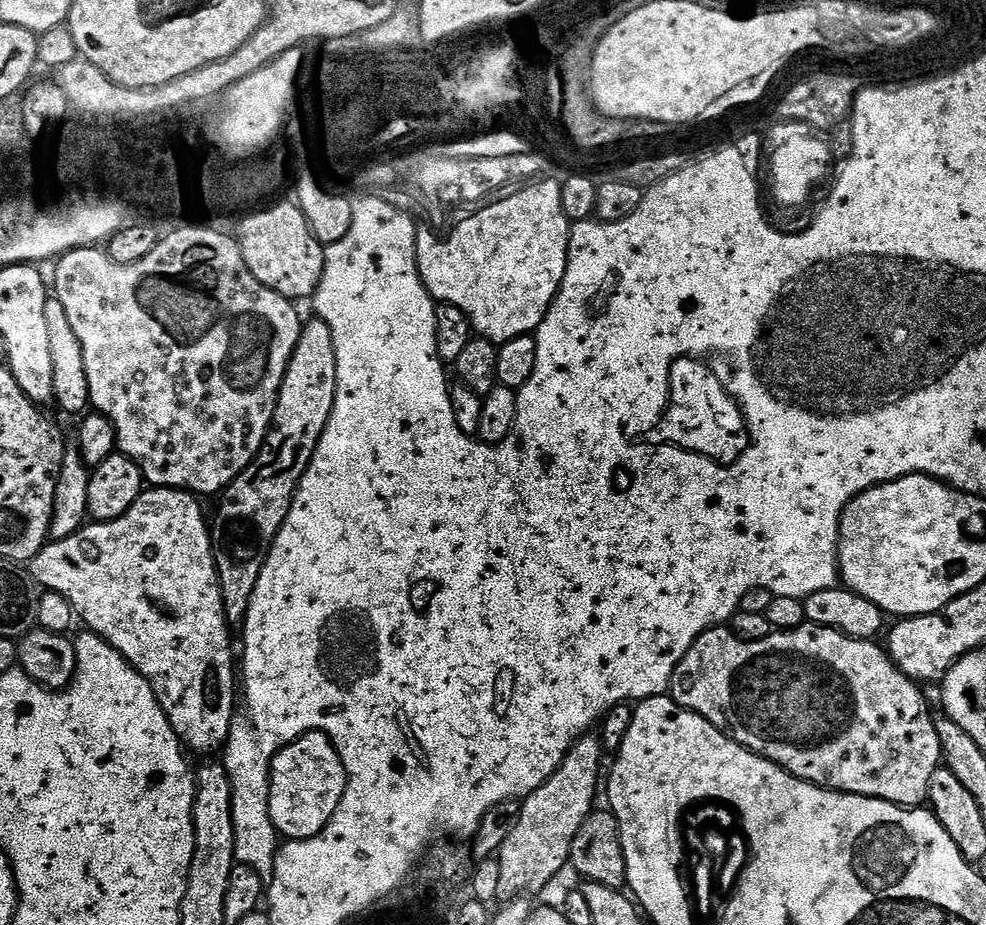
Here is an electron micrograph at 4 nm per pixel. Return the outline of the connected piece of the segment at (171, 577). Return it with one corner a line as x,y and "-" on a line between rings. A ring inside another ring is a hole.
149,487
140,493
134,506
122,518
106,520
103,522
88,522
83,528
79,528
70,538
52,540
45,544
44,549
30,562
30,576
33,581
41,584
41,589
60,594
66,598
79,623
89,632
97,632
111,648
118,650
132,665
142,678
150,682
162,710
166,714
168,724
174,735
185,749
192,752
216,752
219,753
227,742
228,733
232,731
234,717
232,707
238,704
238,672
232,669
232,636
230,625
224,618
222,592
219,588
219,571
216,559
212,553
212,533
210,520
200,509
201,501
193,493
184,492
181,488
157,488

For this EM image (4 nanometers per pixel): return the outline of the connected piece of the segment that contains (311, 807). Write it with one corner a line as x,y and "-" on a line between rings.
308,732
305,736
300,736
294,742
284,745
281,752
277,752
271,760
271,772
269,774
269,814
270,818
273,820
273,826
276,827
276,831
281,837
287,838
288,840
309,840
314,838
318,833
320,833
324,827
329,824
332,820
332,815
334,810
338,810
338,802
342,802
342,794
346,790
348,785
348,775
344,769
344,763
342,758
338,754
338,750
334,745
332,745
332,739
325,736
323,732

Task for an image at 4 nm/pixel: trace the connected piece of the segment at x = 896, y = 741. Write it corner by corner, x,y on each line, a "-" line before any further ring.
805,623
789,632
773,630
762,642
742,642
727,627
717,626
704,632
697,638
690,650
678,662
672,675
670,695
678,706
706,718
718,730
725,732
734,742
746,746
754,754
774,762
783,768
789,776
796,776
819,788
830,788
834,792
849,792
852,796
869,796
875,800
885,800
898,804
901,808
919,808
928,799
930,778
936,768
941,767
940,739
936,729
936,720
932,716
933,709
924,696
924,688
917,681
909,680
888,655
883,647
880,648
872,640
856,640
833,628
823,628
817,624

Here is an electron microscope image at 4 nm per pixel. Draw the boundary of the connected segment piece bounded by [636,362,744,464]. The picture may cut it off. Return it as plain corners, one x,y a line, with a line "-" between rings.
678,362
670,370
670,388
674,392
674,400
680,408
686,410
672,410
670,416
664,420
662,428
656,434
648,434
648,438
640,438
638,452
646,446
658,446
658,444
682,444
688,448
694,448
696,452
708,454
720,464
734,464
734,456
744,446
744,432
742,432
742,412
738,408
737,390
732,386
718,386
718,382
698,364
690,362

